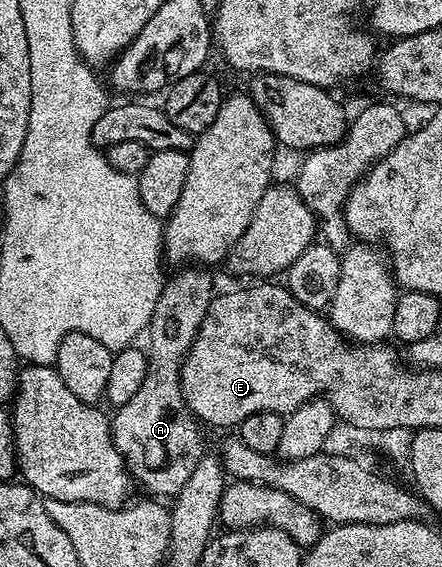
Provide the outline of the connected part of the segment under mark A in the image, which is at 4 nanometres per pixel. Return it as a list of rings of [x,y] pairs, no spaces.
[[[182,267],[177,270],[178,273],[174,278],[167,280],[163,284],[160,291],[160,299],[156,299],[156,311],[152,311],[152,319],[148,326],[148,338],[150,337],[150,349],[148,348],[148,364],[146,367],[146,374],[144,375],[144,383],[140,383],[140,388],[136,390],[136,395],[132,395],[132,399],[128,399],[128,403],[117,406],[113,410],[112,420],[110,423],[110,430],[112,431],[112,439],[116,443],[116,451],[120,451],[120,455],[126,460],[126,468],[130,470],[131,478],[135,482],[138,481],[147,489],[147,494],[153,495],[158,499],[173,498],[184,487],[184,483],[188,483],[188,479],[192,479],[192,471],[196,471],[196,463],[200,463],[200,459],[204,455],[204,449],[202,449],[202,433],[200,428],[200,422],[193,413],[190,412],[190,408],[186,405],[186,400],[182,398],[182,364],[184,359],[188,355],[188,351],[192,347],[192,343],[196,339],[196,335],[200,331],[200,323],[204,323],[204,315],[208,315],[208,307],[215,299],[215,291],[213,287],[212,276],[205,268],[202,267]]]

